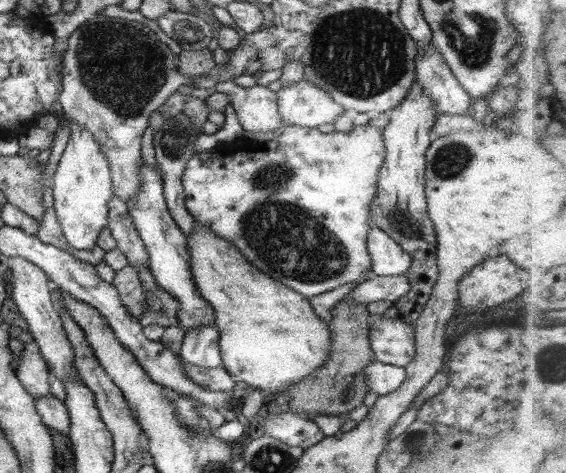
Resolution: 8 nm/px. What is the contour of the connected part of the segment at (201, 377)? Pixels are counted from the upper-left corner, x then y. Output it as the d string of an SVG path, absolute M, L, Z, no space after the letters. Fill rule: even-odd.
M178 356L178 361L180 361L180 367L186 371L186 375L194 383L202 385L206 391L230 392L236 385L236 381L232 379L233 375L230 375L224 368L205 368L190 364L180 356Z

